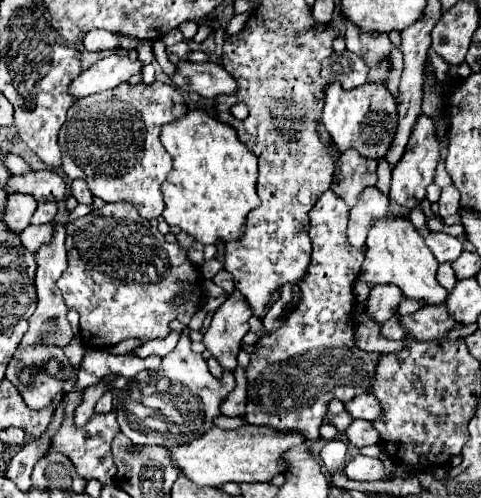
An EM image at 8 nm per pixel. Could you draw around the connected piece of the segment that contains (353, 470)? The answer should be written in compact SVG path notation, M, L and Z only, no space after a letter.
M355 456L347 466L345 474L351 480L383 480L385 468L379 458L367 458L367 456Z

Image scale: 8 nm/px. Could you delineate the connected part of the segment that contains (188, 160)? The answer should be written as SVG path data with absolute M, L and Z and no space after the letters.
M197 108L189 110L183 118L163 126L161 142L173 158L173 168L167 174L161 188L165 200L165 222L169 226L179 226L183 232L193 236L201 244L231 242L243 238L247 214L259 206L259 196L255 192L257 158L255 154L251 154L251 150L247 150L247 146L243 146L243 142L239 142L235 130Z

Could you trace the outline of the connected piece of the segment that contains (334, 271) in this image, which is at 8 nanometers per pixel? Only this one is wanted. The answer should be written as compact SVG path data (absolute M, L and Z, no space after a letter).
M327 190L317 204L311 208L309 214L311 226L309 236L313 244L311 262L307 266L307 278L299 284L301 298L293 306L293 310L287 310L283 316L281 328L277 328L271 334L265 334L251 354L251 362L245 368L247 378L247 412L243 420L251 426L271 426L279 432L297 432L307 440L319 438L319 426L327 414L327 404L333 398L339 398L341 402L349 402L359 394L365 394L373 380L373 370L379 354L375 352L363 352L355 346L353 334L355 334L355 322L351 318L351 312L355 308L355 296L353 296L353 284L359 276L363 254L347 240L347 222L349 222L349 208L343 200L339 200L331 190Z

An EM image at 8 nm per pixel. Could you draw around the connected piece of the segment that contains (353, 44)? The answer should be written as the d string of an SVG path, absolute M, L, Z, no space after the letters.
M345 20L345 24L347 24L347 32L345 32L347 50L361 56L365 60L365 64L369 66L367 82L387 84L387 74L391 70L389 56L393 50L393 44L389 42L387 34L371 36L371 34L359 32L359 28L355 24L351 24L349 20Z

